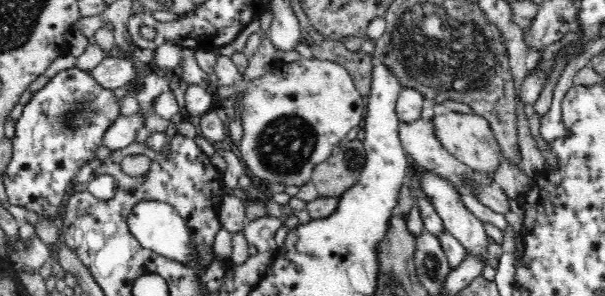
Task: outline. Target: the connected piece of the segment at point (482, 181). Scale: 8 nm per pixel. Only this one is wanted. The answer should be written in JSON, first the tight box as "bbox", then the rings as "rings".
{"bbox":[399,119,495,194],"rings":[[[419,119],[412,123],[400,123],[399,136],[402,142],[402,147],[405,149],[406,154],[413,158],[415,164],[419,164],[425,172],[429,171],[435,175],[439,175],[441,179],[449,181],[453,188],[463,192],[473,194],[480,186],[487,186],[495,184],[493,172],[477,172],[470,166],[463,164],[457,160],[440,142],[435,133],[433,133],[433,123],[430,120]]]}

